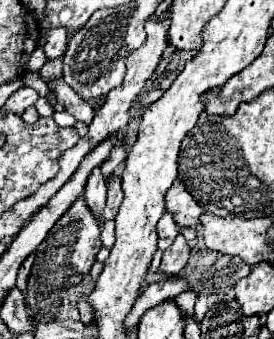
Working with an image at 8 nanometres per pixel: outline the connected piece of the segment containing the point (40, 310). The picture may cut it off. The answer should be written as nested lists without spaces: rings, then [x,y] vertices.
[[[78,196],[76,202],[52,226],[36,250],[36,262],[28,278],[26,302],[34,318],[40,322],[78,320],[76,304],[82,298],[82,292],[86,292],[90,286],[90,268],[96,262],[98,250],[102,248],[100,228],[102,224],[90,212],[84,196]]]

